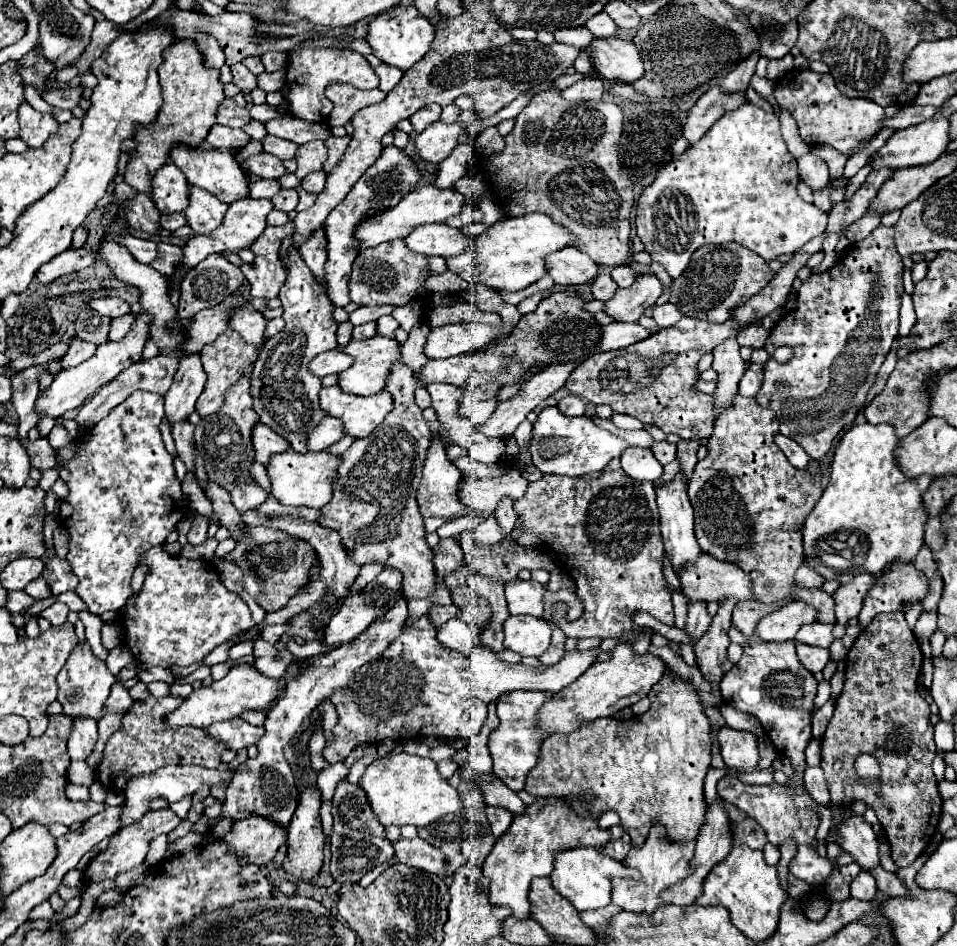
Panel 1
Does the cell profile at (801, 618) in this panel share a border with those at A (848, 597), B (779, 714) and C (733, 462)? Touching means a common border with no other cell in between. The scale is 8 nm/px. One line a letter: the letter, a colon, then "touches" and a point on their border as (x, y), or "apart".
A: apart
B: touches (767, 615)
C: touches (810, 605)

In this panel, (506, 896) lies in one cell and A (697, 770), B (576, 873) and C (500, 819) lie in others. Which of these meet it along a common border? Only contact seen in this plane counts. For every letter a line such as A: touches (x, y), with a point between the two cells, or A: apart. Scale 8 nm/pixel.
A: touches (570, 805)
B: touches (571, 849)
C: touches (506, 828)

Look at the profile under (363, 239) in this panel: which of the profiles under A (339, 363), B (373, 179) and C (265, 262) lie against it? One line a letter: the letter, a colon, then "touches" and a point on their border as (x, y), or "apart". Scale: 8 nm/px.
A: apart
B: touches (377, 213)
C: apart

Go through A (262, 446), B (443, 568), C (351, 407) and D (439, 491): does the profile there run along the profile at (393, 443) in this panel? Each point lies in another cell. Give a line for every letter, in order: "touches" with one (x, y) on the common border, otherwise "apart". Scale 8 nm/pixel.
A: apart
B: touches (432, 562)
C: touches (383, 419)
D: touches (420, 479)

